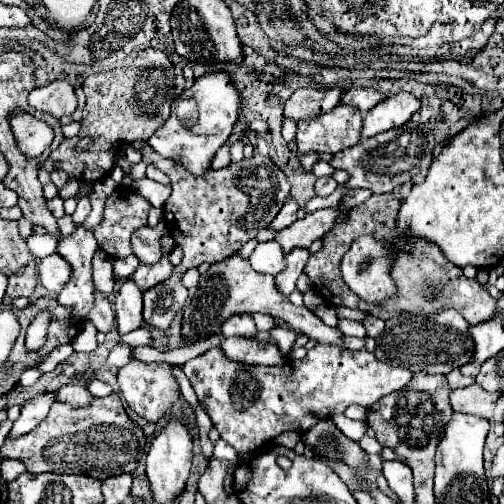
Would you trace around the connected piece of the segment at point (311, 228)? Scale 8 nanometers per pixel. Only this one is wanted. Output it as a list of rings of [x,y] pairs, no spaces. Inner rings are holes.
[[[320,209],[316,213],[308,213],[304,219],[280,229],[274,239],[280,243],[284,253],[290,253],[292,249],[308,249],[316,239],[332,229],[338,215],[340,209]]]

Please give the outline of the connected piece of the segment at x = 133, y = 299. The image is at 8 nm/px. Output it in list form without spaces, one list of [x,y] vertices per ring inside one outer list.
[[[130,279],[116,291],[114,311],[120,335],[136,331],[142,325],[142,291]]]

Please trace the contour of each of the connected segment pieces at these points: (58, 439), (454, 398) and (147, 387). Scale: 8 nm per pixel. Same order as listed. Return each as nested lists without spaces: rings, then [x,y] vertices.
[[[112,393],[80,409],[54,403],[48,417],[36,429],[4,447],[2,459],[20,459],[30,473],[82,473],[104,481],[118,473],[136,471],[144,453],[146,435],[142,427],[126,415],[120,397]]]
[[[470,385],[464,389],[454,389],[450,393],[450,403],[454,411],[472,413],[490,421],[494,415],[494,403],[498,397],[500,393],[488,393],[480,389],[480,385]]]
[[[130,361],[118,371],[118,383],[122,389],[124,399],[128,401],[130,409],[140,415],[146,421],[160,421],[164,419],[174,403],[180,397],[180,387],[176,379],[170,373],[170,367],[166,363],[142,363],[142,361]]]

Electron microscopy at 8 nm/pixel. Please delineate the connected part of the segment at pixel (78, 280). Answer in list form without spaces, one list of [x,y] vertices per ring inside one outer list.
[[[82,225],[76,227],[76,233],[62,237],[56,253],[68,261],[72,267],[70,281],[58,295],[58,303],[70,309],[70,313],[86,321],[88,313],[94,307],[94,283],[92,283],[92,257],[98,251],[98,243],[90,231],[84,231]]]

